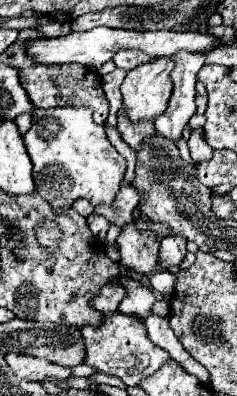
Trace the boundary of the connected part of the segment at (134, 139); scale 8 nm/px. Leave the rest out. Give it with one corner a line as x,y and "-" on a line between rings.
124,106
118,110
118,132
132,150
138,150
144,144
144,140
150,140
152,134
156,134
152,122
130,122
124,112

